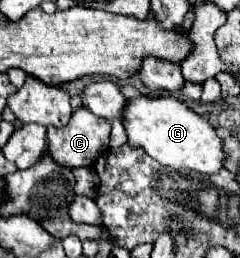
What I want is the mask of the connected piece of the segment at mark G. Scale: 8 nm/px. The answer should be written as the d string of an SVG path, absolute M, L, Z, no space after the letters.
M168 95L168 97L136 97L128 99L122 123L126 129L128 145L144 149L152 159L172 169L192 169L198 173L218 173L224 165L222 141L216 135L216 129L198 113L194 113L186 103Z

